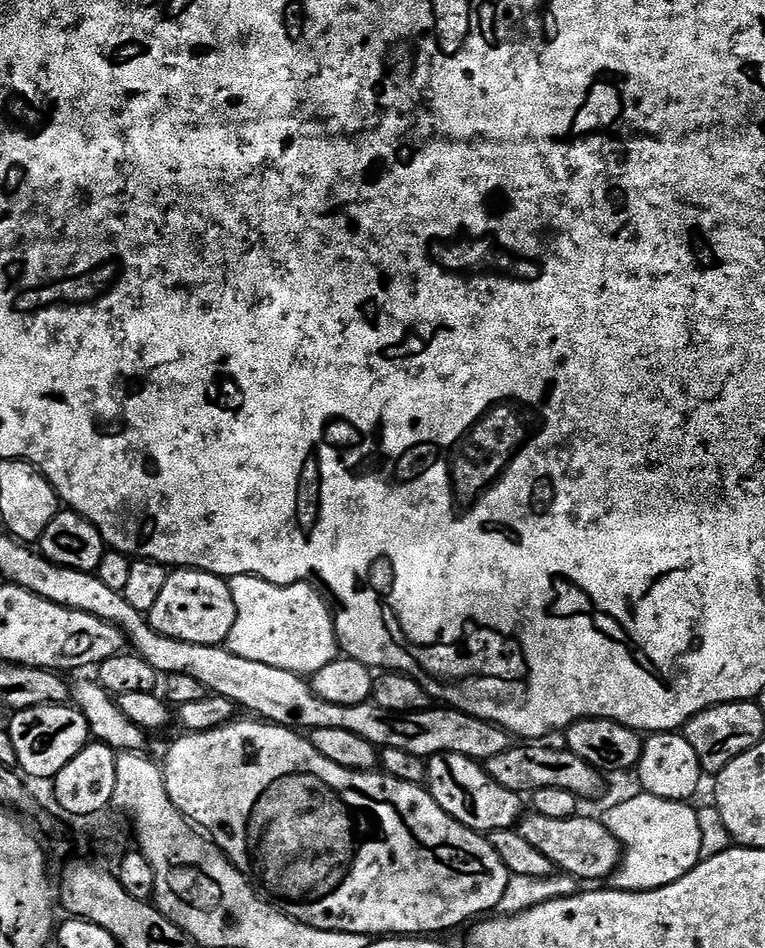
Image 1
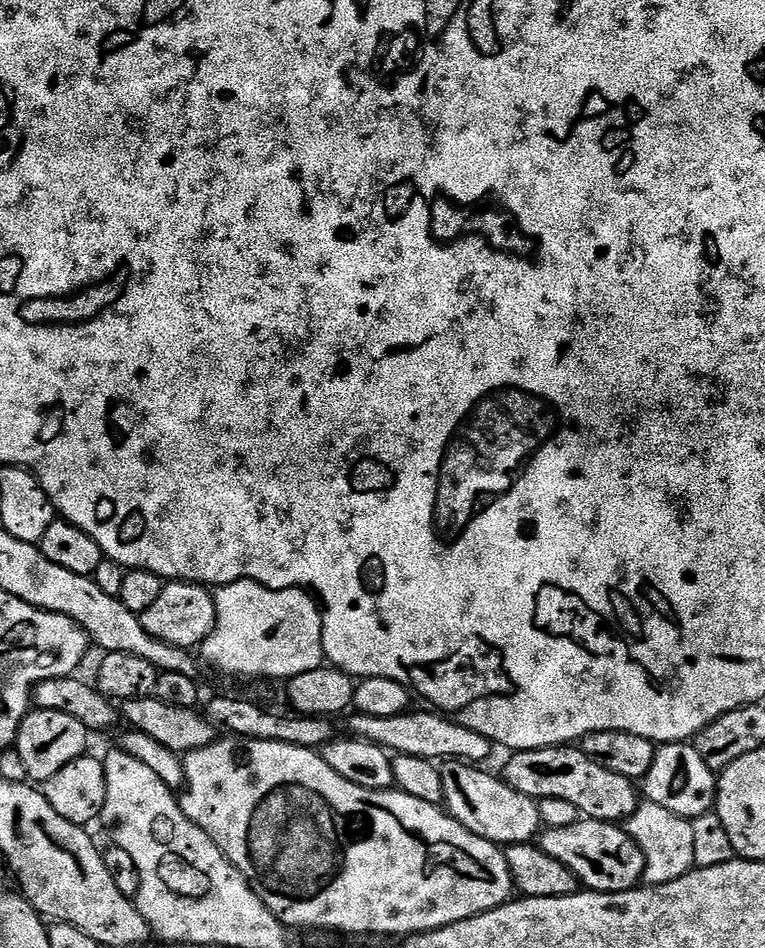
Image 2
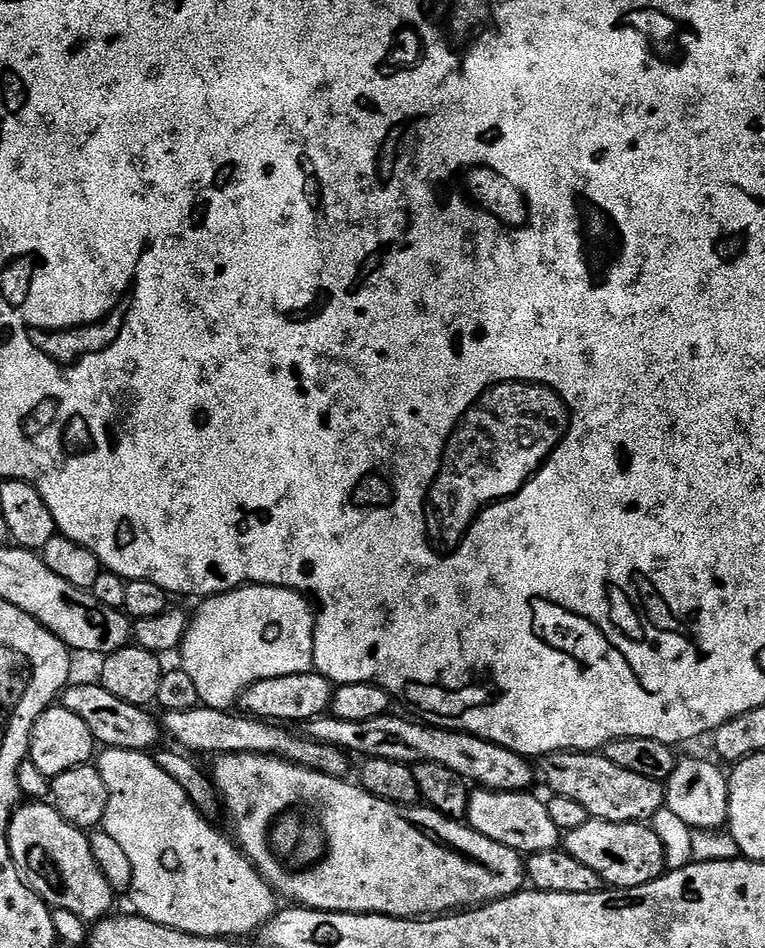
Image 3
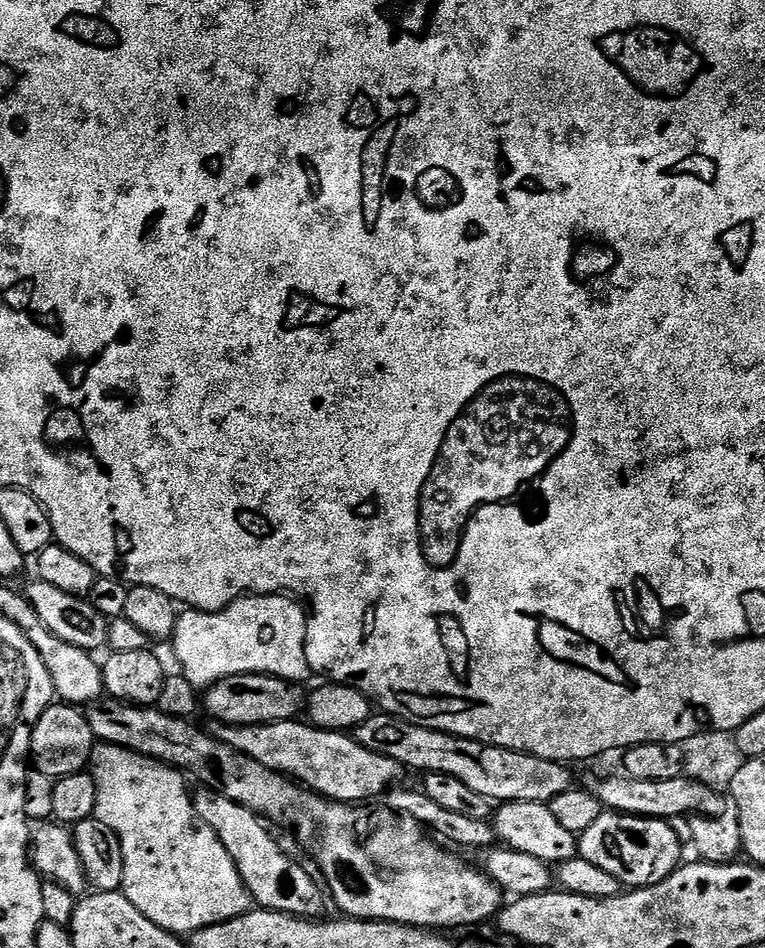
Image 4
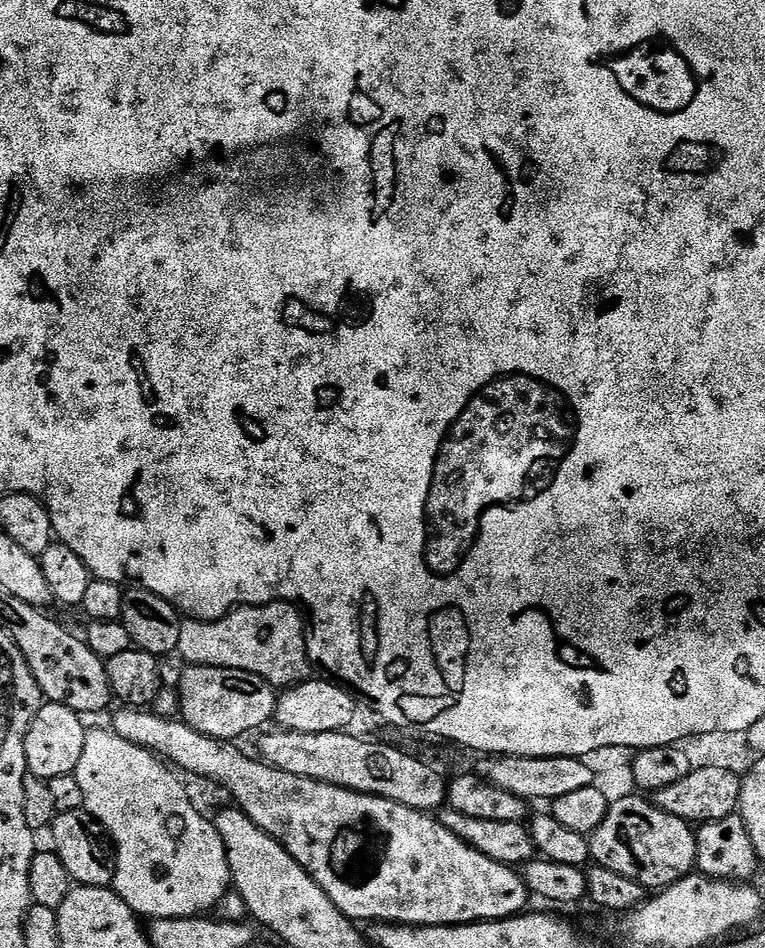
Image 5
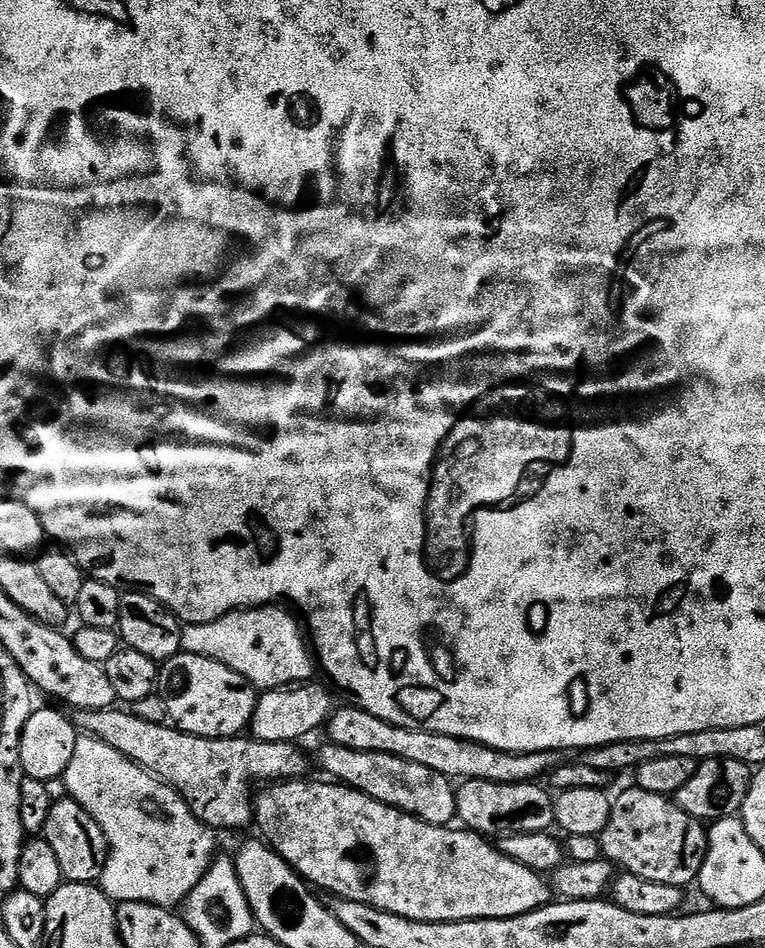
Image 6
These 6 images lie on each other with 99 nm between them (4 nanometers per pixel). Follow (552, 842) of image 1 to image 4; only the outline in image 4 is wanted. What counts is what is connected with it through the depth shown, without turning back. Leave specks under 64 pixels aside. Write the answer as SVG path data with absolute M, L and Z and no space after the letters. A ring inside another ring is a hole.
M605 810L590 830L578 836L578 855L606 870L606 874L614 874L621 886L629 889L649 888L662 882L681 867L680 849L682 843L669 821L652 820L649 816L626 816L611 810Z

